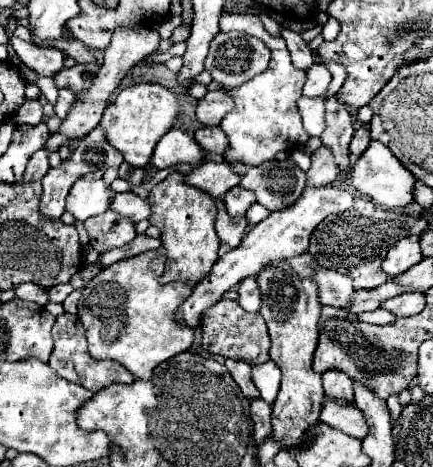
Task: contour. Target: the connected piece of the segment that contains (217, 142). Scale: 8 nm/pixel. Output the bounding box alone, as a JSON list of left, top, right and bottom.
[194,126,228,154]

